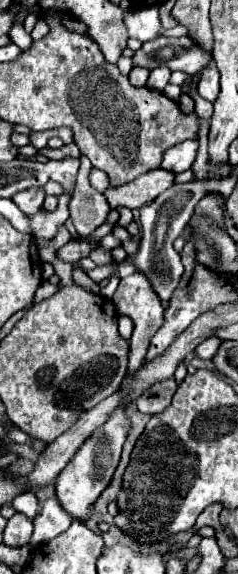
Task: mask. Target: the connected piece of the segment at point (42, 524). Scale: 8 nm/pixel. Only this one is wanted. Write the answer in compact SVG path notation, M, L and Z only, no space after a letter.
M53 498L47 500L41 512L35 516L35 530L31 536L31 546L35 548L39 544L53 540L61 532L65 532L69 526L71 526L71 516L65 510L61 510L57 500Z

